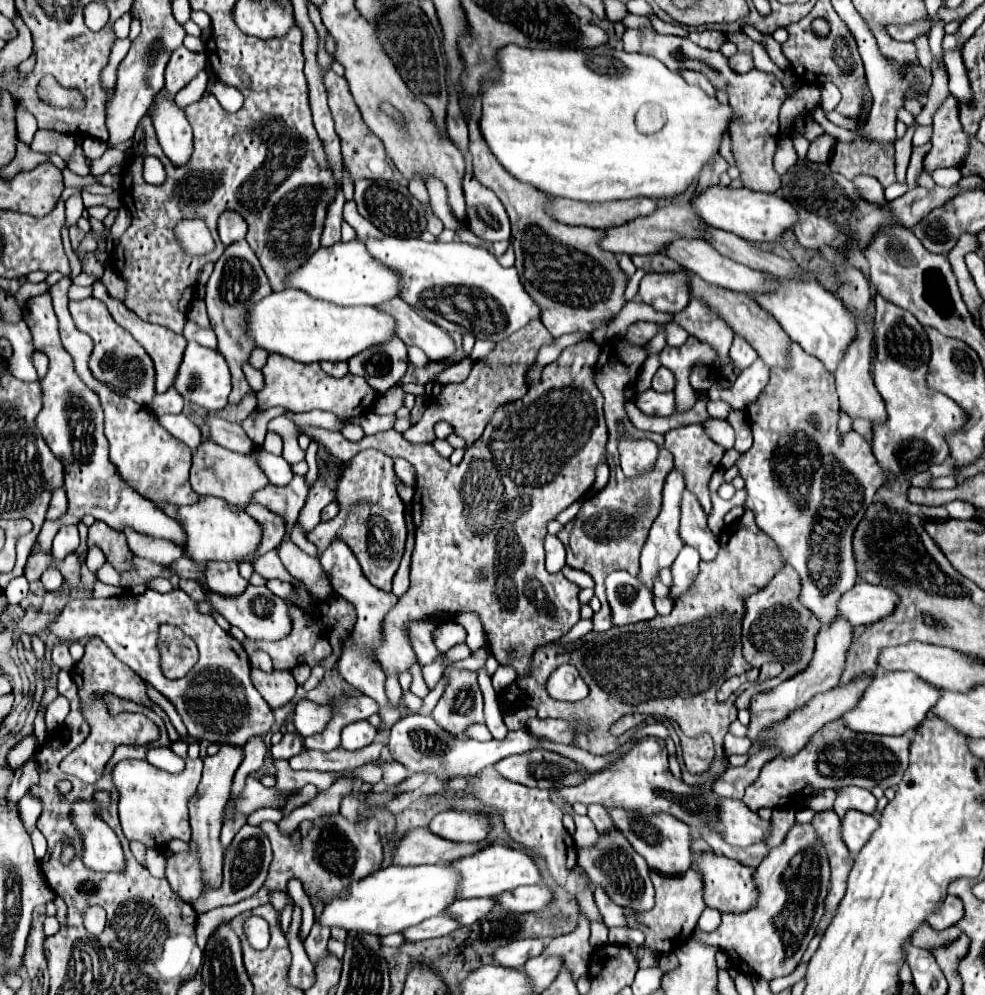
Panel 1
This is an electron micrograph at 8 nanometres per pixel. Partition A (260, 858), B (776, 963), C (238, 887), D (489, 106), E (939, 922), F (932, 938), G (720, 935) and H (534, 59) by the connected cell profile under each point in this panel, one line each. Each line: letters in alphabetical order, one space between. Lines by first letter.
A C
B G
D H
E
F

